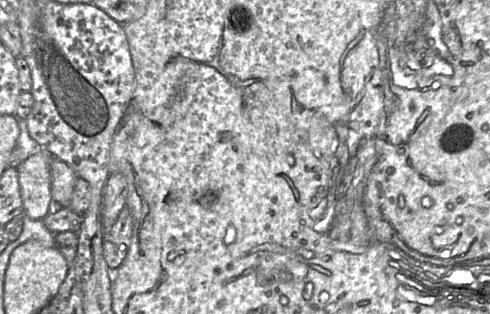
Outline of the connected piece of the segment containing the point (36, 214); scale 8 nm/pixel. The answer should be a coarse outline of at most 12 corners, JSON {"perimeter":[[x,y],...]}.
{"perimeter":[[40,147],[17,167],[23,212],[54,208],[52,157]]}

